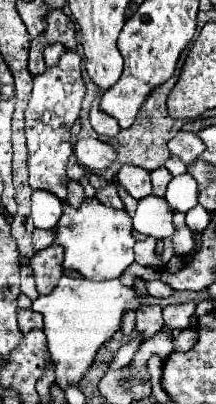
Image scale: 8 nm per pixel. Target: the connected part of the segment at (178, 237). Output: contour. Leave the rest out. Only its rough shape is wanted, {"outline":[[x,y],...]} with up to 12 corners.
{"outline":[[174,213],[174,251],[192,253],[194,239],[182,213]]}

